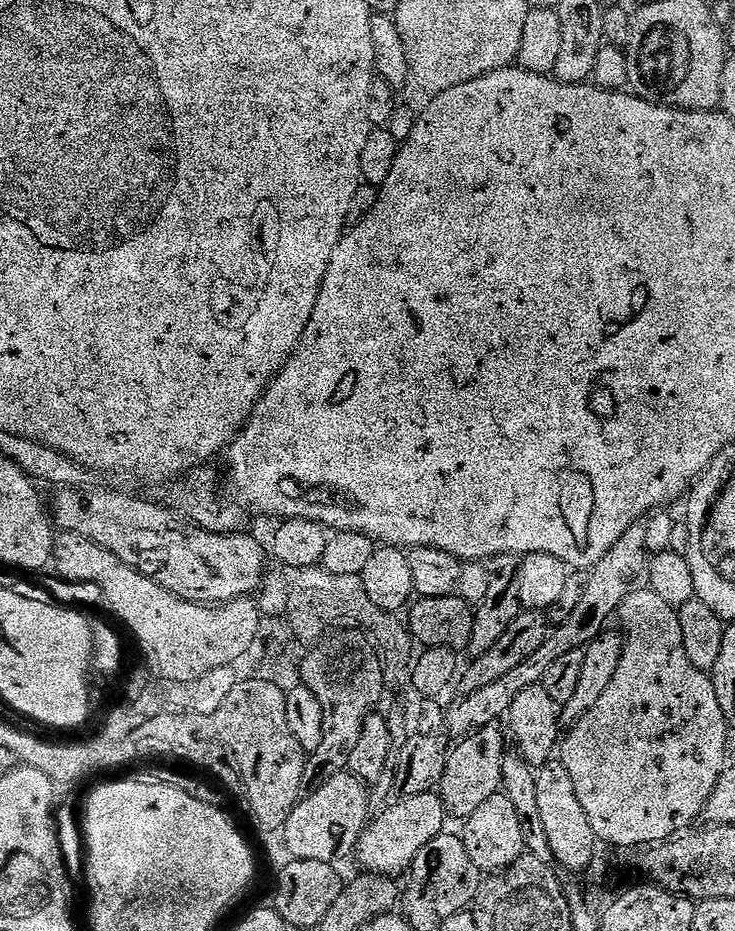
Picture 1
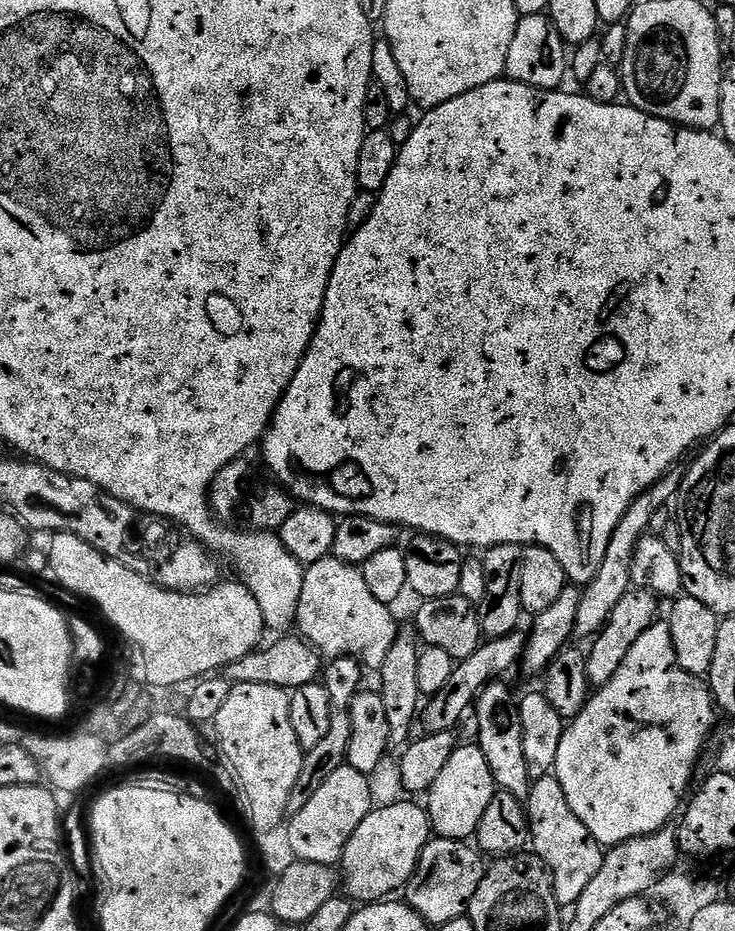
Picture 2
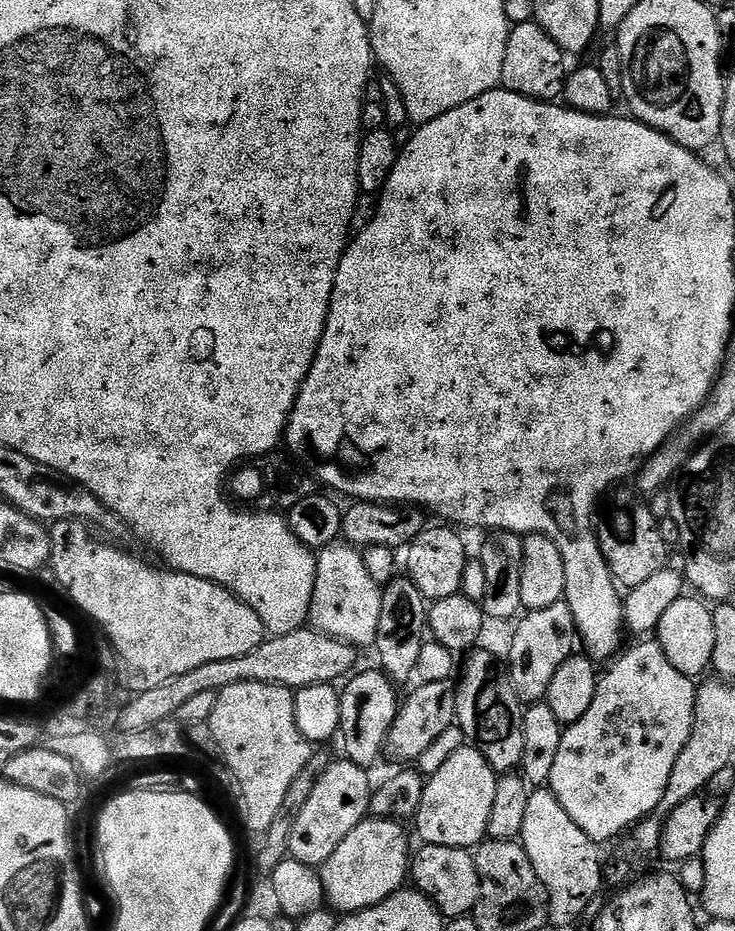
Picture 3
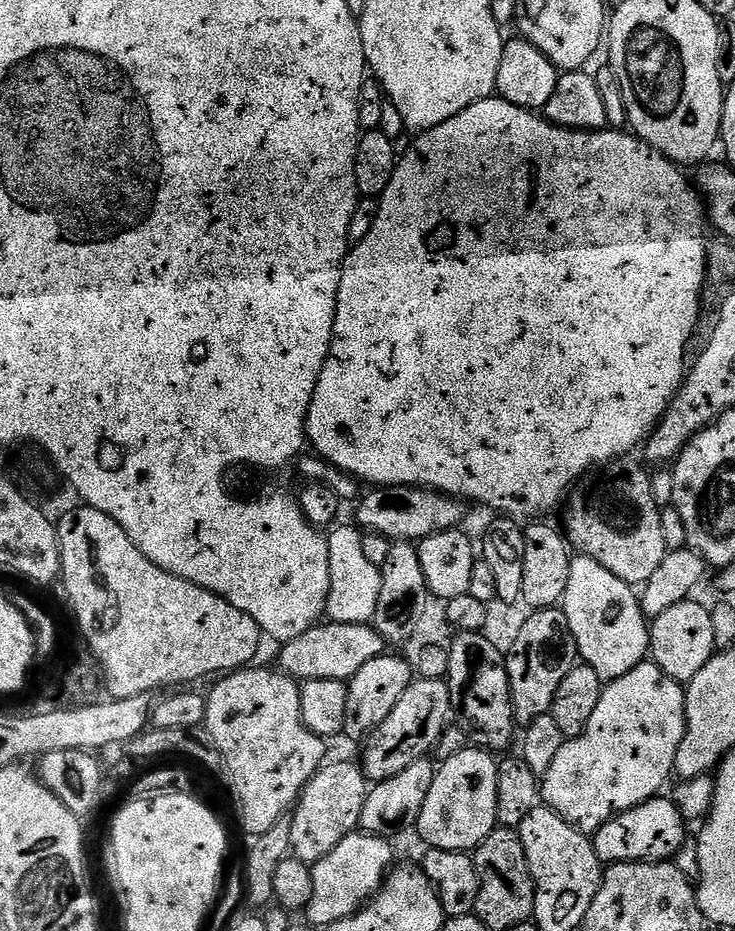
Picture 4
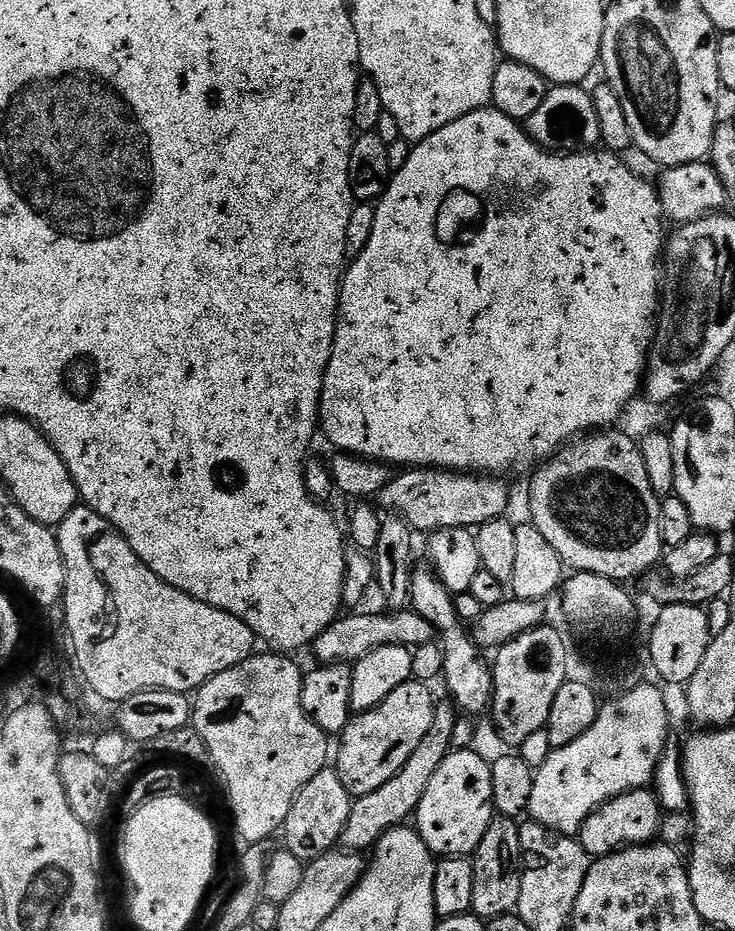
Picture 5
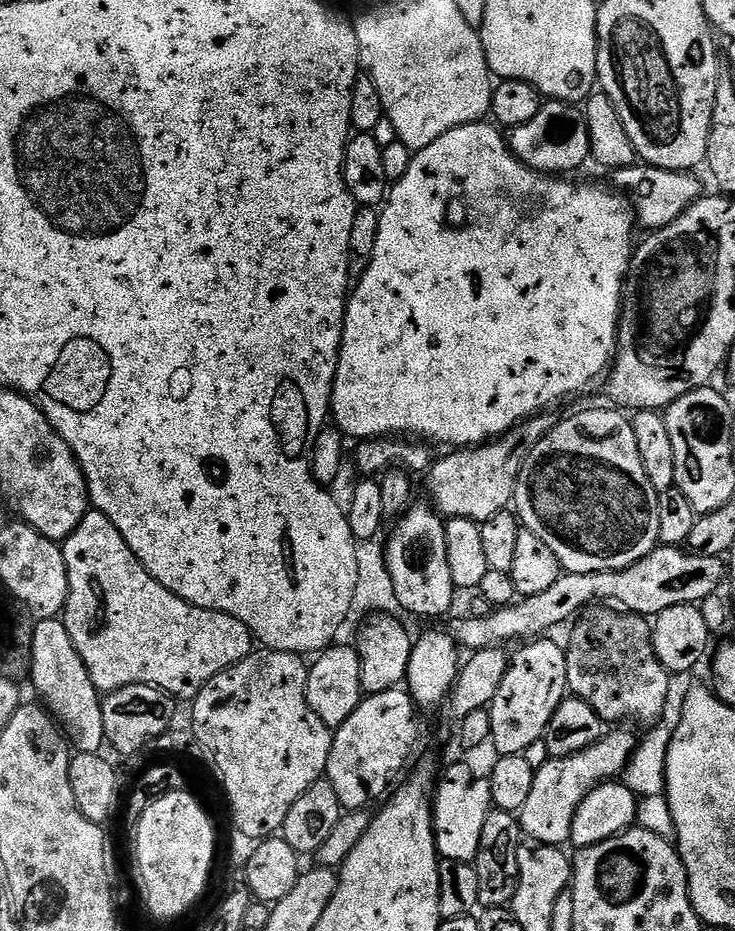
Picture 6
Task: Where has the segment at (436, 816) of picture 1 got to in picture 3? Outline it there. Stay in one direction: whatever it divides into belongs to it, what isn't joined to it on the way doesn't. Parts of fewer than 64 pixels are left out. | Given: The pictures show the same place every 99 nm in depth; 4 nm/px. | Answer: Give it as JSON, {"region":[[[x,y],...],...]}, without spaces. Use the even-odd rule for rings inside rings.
{"region":[[[366,818],[346,839],[338,850],[319,869],[324,883],[324,898],[329,909],[340,914],[361,912],[378,906],[405,887],[410,876],[413,853],[408,852],[408,832],[398,820]]]}

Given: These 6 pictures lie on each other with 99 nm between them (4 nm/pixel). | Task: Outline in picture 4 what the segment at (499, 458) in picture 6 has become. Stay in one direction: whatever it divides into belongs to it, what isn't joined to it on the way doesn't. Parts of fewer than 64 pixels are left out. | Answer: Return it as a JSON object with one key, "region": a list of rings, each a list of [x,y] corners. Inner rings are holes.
{"region":[[[376,486],[365,491],[355,505],[355,523],[368,532],[377,532],[393,542],[419,542],[430,534],[447,532],[464,520],[465,505],[461,501],[426,488]]]}

